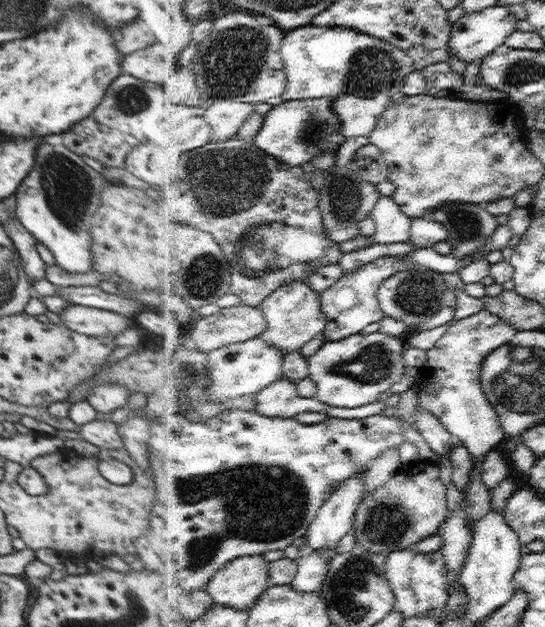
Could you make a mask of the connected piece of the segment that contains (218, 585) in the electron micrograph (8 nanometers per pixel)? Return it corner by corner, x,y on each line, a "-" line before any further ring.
263,555
241,556
217,572
208,591
217,604
235,607
241,611
253,609
272,585
271,563
272,561
267,561

